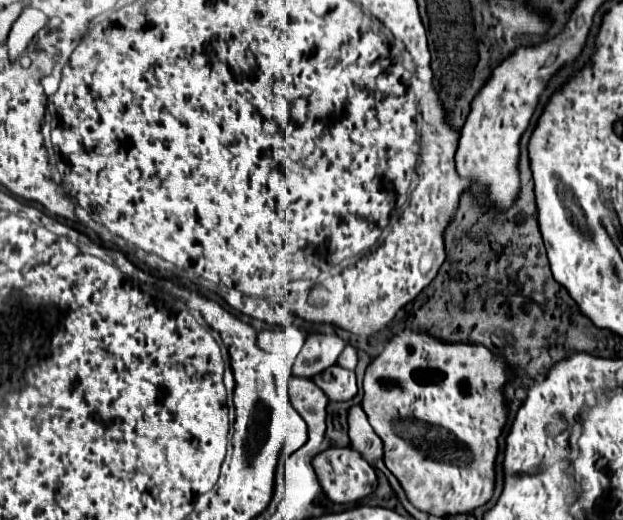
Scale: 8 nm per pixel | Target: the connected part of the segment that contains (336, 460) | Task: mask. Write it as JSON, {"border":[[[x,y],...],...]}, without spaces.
{"border":[[[327,448],[321,454],[313,458],[313,468],[317,474],[317,480],[321,484],[321,490],[331,502],[347,504],[347,502],[357,502],[373,492],[377,486],[377,476],[375,470],[363,460],[363,456],[351,448]]]}

